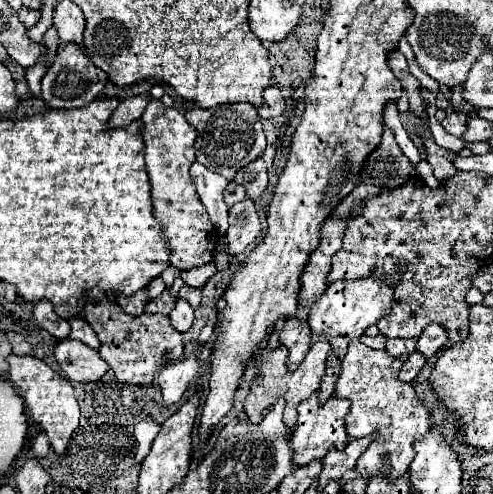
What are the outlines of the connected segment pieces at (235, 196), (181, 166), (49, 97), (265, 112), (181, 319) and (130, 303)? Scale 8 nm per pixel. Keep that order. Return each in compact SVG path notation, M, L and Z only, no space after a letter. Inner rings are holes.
M229 183L227 189L225 189L225 203L231 207L237 201L243 201L243 199L245 199L245 189L237 183Z
M159 99L147 105L141 117L143 137L145 137L145 161L151 179L151 197L155 205L155 217L165 227L165 237L171 249L171 265L179 271L189 271L193 267L207 265L213 259L213 249L217 245L217 229L213 227L205 205L201 203L195 185L189 177L189 167L195 161L195 127L187 123L183 113L175 107L165 107Z
M69 43L63 49L59 49L59 53L55 55L55 63L49 67L47 75L41 81L43 101L53 109L83 107L85 103L91 103L93 99L97 99L101 95L105 83L107 83L107 75L99 67L95 67L91 63L91 59L85 57L79 47L75 47L75 43ZM95 79L97 79L97 83L93 83Z
M267 87L263 91L265 97L265 107L259 107L261 117L279 117L285 111L285 99L277 87Z
M179 299L179 303L175 305L175 309L171 311L169 319L171 319L173 329L177 329L181 333L187 331L191 327L191 323L193 323L193 309L191 309L191 305L185 299Z
M141 289L141 291L137 291L137 293L133 293L133 295L117 295L117 303L123 307L123 311L125 313L131 313L131 315L143 315L143 311L145 311L145 305L149 303L149 293L147 293L147 289Z

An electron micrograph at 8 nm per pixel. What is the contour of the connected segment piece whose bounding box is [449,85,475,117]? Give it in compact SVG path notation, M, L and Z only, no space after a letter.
M459 85L459 87L453 87L453 89L449 91L449 93L451 93L451 105L455 107L455 111L463 111L463 113L467 113L467 115L471 117L471 115L475 115L475 109L463 99L461 91L463 91L461 85Z

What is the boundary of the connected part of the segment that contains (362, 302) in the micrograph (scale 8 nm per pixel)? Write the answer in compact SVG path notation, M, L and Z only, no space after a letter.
M355 279L355 281L335 281L331 283L325 293L311 305L309 309L309 329L311 335L317 337L325 337L331 345L331 351L327 355L327 363L325 363L325 375L319 387L319 403L325 403L331 395L333 395L333 383L339 377L339 367L341 367L341 359L347 353L347 345L351 339L357 339L363 335L363 331L369 325L375 325L385 313L391 311L391 301L393 301L393 293L391 287L387 287L383 281L377 279Z

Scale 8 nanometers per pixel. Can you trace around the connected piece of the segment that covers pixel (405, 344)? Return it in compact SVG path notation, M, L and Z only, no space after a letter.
M387 339L385 351L393 357L403 355L403 353L413 353L417 345L417 339Z

